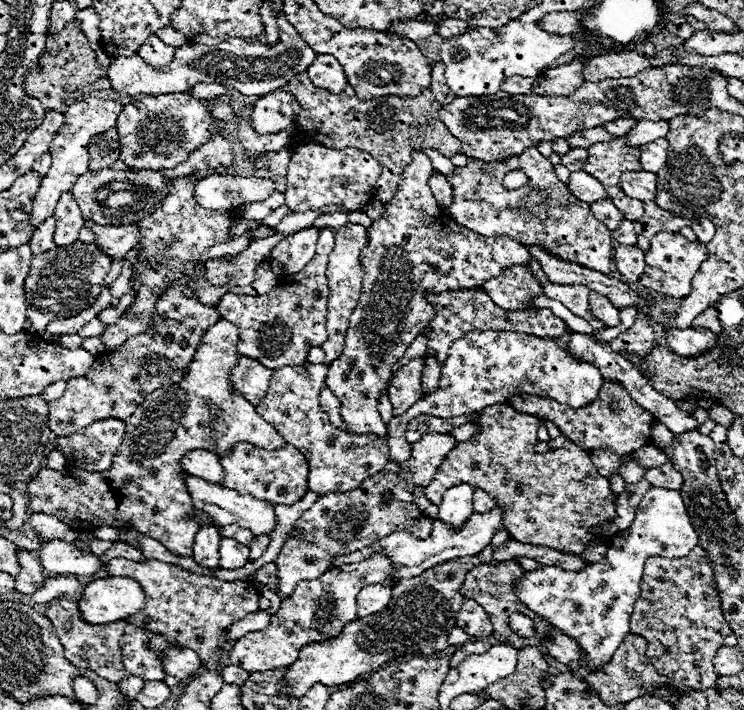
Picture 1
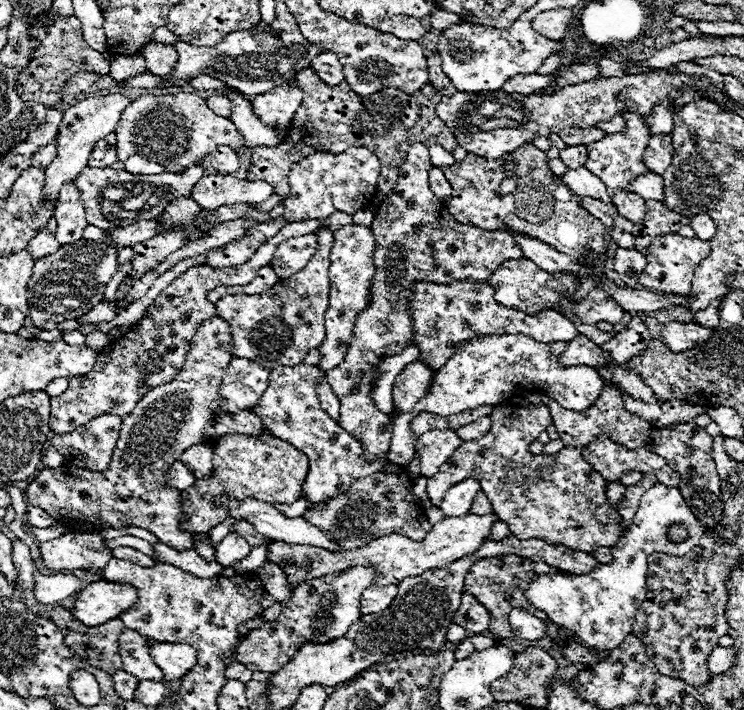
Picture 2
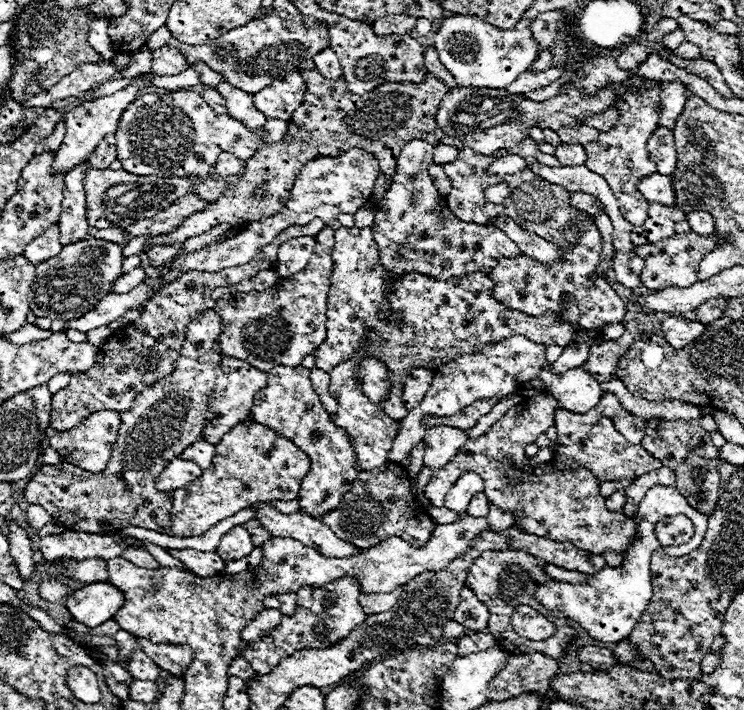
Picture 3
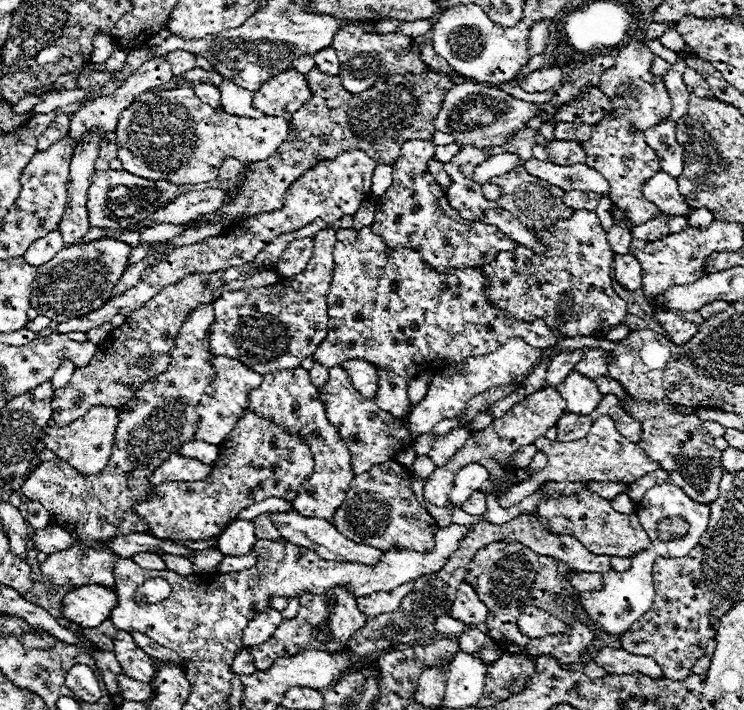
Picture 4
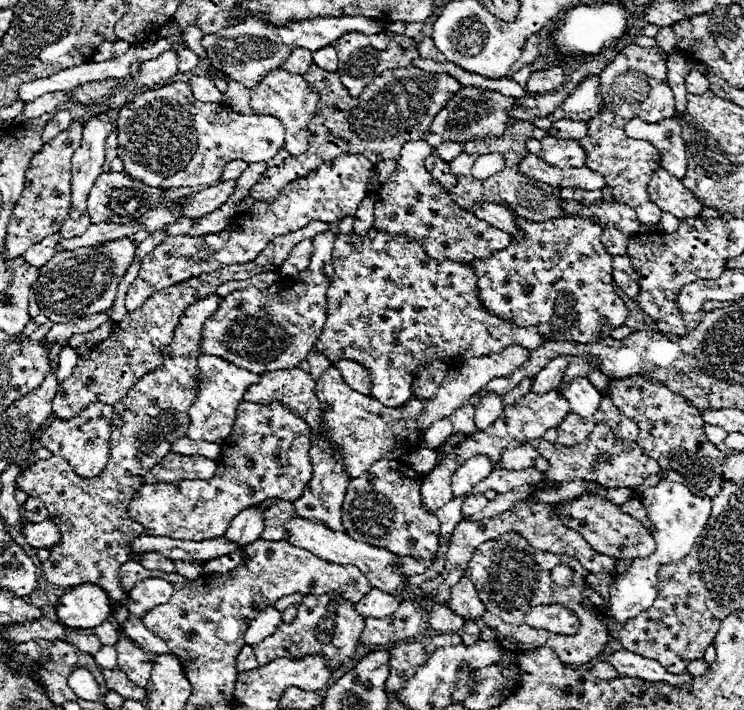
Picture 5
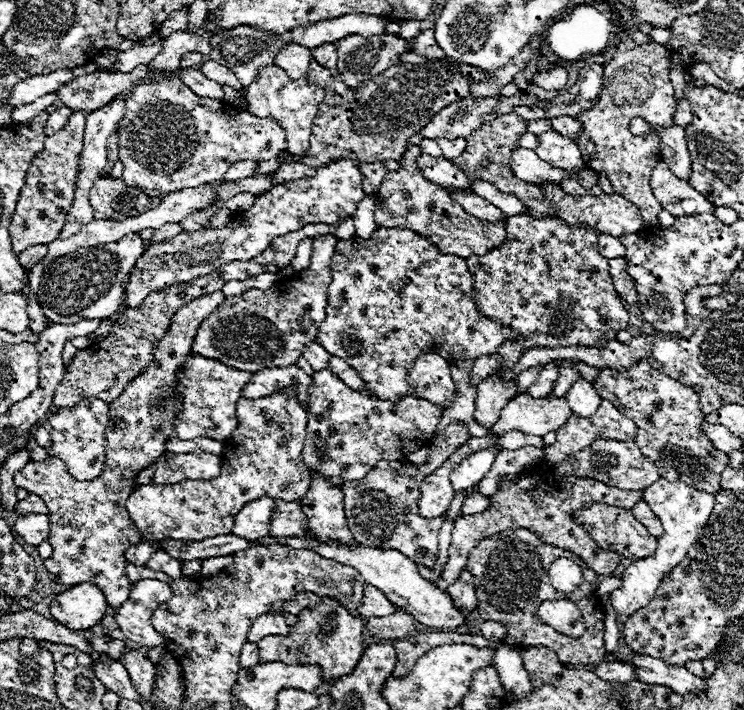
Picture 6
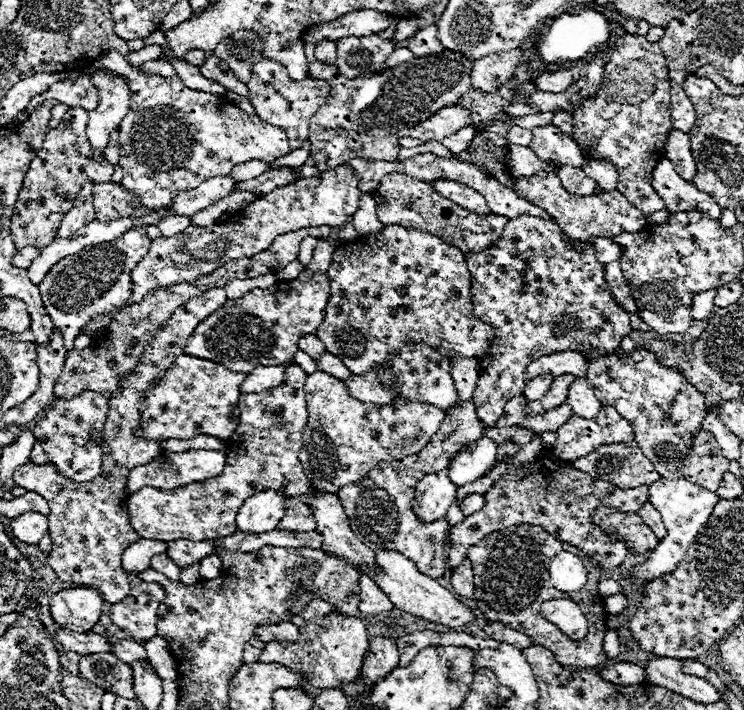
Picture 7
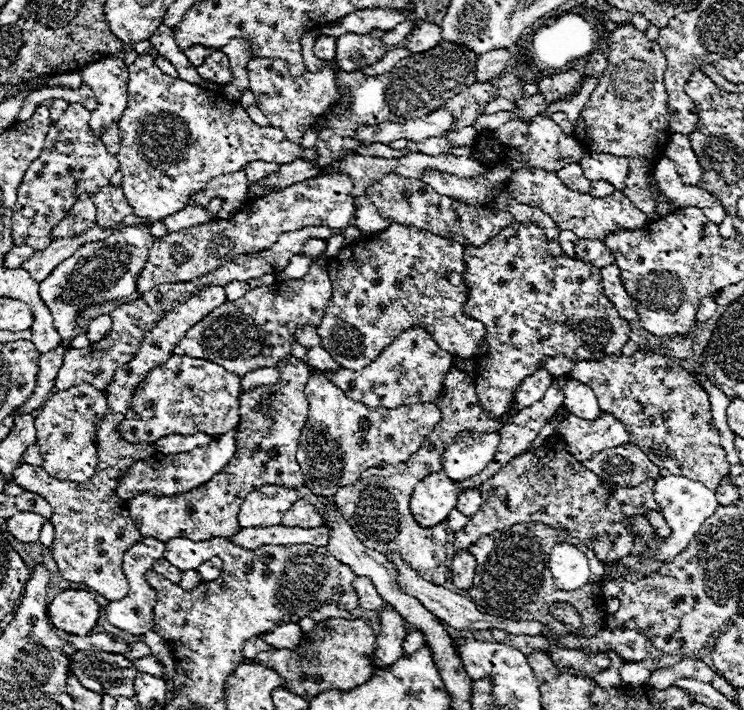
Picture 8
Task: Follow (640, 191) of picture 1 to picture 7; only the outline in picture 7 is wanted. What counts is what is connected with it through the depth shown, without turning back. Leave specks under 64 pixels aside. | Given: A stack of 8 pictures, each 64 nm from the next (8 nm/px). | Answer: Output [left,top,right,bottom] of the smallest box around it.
[652,160,722,220]

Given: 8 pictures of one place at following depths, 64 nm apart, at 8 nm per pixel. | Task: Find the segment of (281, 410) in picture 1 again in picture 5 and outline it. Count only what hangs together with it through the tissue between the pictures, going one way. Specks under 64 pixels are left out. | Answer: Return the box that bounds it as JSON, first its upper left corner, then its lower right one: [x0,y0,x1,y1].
[244,368,350,532]

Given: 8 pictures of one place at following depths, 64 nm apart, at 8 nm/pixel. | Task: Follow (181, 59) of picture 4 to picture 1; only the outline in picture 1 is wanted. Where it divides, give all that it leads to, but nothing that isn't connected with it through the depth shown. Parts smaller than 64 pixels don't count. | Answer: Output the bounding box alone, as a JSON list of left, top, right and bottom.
[138,36,174,70]

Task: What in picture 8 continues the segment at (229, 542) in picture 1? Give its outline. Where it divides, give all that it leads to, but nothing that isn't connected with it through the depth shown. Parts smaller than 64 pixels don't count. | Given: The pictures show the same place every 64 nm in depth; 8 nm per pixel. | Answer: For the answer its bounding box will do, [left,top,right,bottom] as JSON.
[238,484,298,528]

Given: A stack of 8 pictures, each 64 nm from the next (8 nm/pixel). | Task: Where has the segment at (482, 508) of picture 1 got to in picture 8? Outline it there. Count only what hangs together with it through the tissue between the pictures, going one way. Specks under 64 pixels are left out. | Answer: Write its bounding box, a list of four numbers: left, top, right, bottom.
[456,490,482,516]

